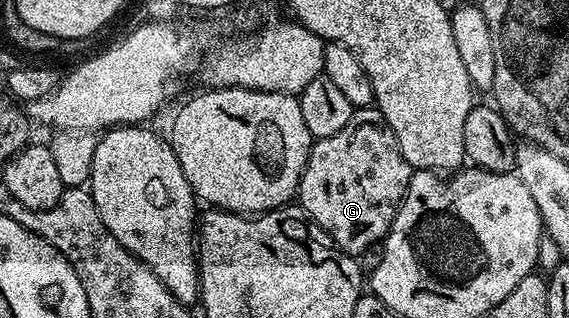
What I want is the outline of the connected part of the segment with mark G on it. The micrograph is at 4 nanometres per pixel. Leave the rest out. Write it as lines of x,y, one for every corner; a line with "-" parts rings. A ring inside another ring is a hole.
356,108
342,132
313,141
308,163
302,172
298,205
345,254
359,256
387,235
392,221
396,219
396,209
404,201
404,193
408,191
408,181
413,173
413,167
402,156
398,140
386,124
382,112
375,108

